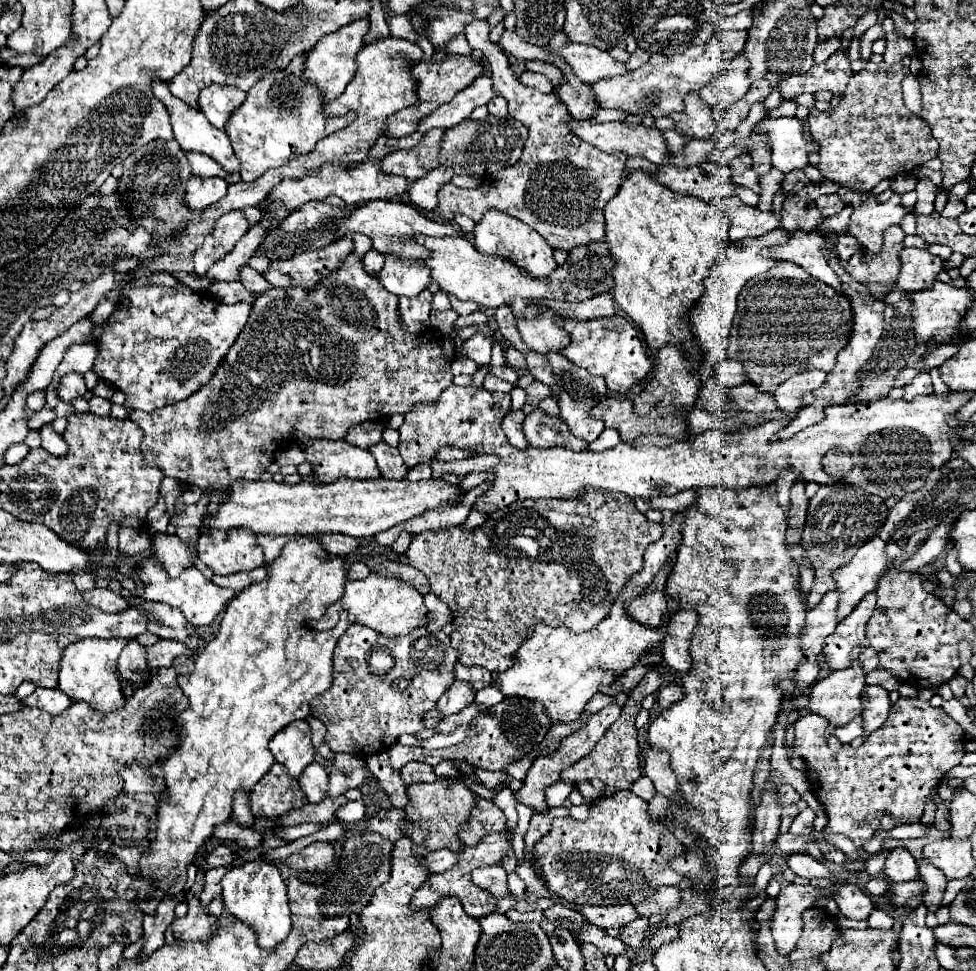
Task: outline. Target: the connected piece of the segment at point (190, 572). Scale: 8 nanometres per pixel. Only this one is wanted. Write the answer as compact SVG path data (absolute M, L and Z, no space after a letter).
M145 561L143 563L143 571L141 571L141 577L143 577L143 583L145 583L145 591L141 597L133 599L131 605L141 605L143 601L159 601L159 603L167 603L171 607L177 607L191 625L195 627L203 627L203 625L209 625L225 607L227 603L235 597L235 591L231 589L223 589L223 587L217 587L213 581L205 579L201 575L201 571L197 571L195 567L191 569L185 569L177 579L169 579L167 573L163 571L163 567L157 563L157 561Z

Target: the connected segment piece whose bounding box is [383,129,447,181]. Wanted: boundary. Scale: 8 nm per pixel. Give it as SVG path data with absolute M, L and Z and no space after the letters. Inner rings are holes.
M431 129L425 133L423 139L407 151L393 151L383 159L383 173L403 175L409 181L417 181L425 177L431 169L439 167L441 157L441 139L447 129Z

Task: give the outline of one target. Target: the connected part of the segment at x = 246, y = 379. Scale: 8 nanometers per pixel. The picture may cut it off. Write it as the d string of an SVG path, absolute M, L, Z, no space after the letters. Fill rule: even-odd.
M359 233L359 235L353 235L353 241L355 241L353 257L349 257L341 269L337 269L335 273L325 277L315 289L307 291L307 289L297 289L297 287L295 289L273 287L267 293L257 295L257 301L255 301L255 305L251 309L247 327L237 337L235 345L231 347L231 351L227 353L227 357L219 365L219 369L215 371L213 379L207 385L203 385L195 395L191 395L185 401L179 401L175 405L167 405L163 409L155 409L153 413L131 411L129 419L143 429L141 451L143 451L143 457L145 457L145 461L149 465L159 467L165 477L171 477L175 481L183 481L187 485L199 485L201 489L211 487L213 493L221 493L235 479L247 479L247 481L259 479L267 471L271 461L275 459L277 449L281 445L285 445L285 443L309 441L309 439L331 439L331 441L343 439L351 425L359 425L359 423L365 423L365 421L377 421L379 415L381 415L381 419L387 419L393 413L403 413L405 415L405 413L409 413L413 409L413 405L419 405L419 403L429 405L431 401L437 401L437 397L447 387L451 387L453 375L449 373L449 367L443 361L441 339L437 339L437 335L431 333L431 331L427 331L427 333L423 333L419 337L403 333L403 329L399 327L399 317L397 317L397 297L393 293L389 293L387 289L383 289L383 285L363 269L361 257L371 249L371 239L367 235Z

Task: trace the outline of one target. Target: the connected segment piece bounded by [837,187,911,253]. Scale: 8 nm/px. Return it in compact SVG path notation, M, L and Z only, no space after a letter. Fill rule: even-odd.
M841 187L837 193L845 203L851 203L855 209L847 233L857 237L859 243L873 253L883 251L885 229L889 229L891 225L899 225L905 219L905 215L911 213L907 207L901 205L901 197L897 193L885 203L877 199L863 199L861 195L845 187Z

